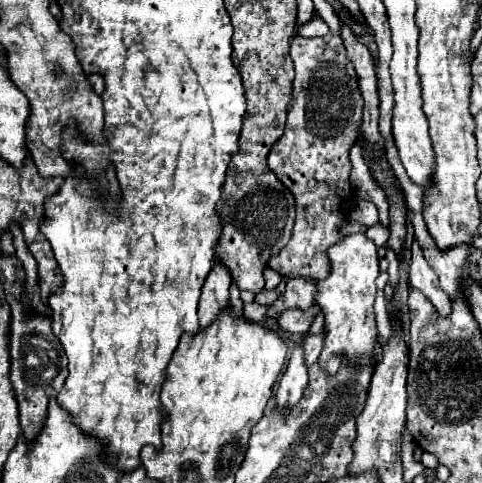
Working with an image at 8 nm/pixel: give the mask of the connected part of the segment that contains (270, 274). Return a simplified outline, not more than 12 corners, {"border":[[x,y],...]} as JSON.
{"border":[[264,268],[265,288],[275,289],[282,282],[280,274]]}

